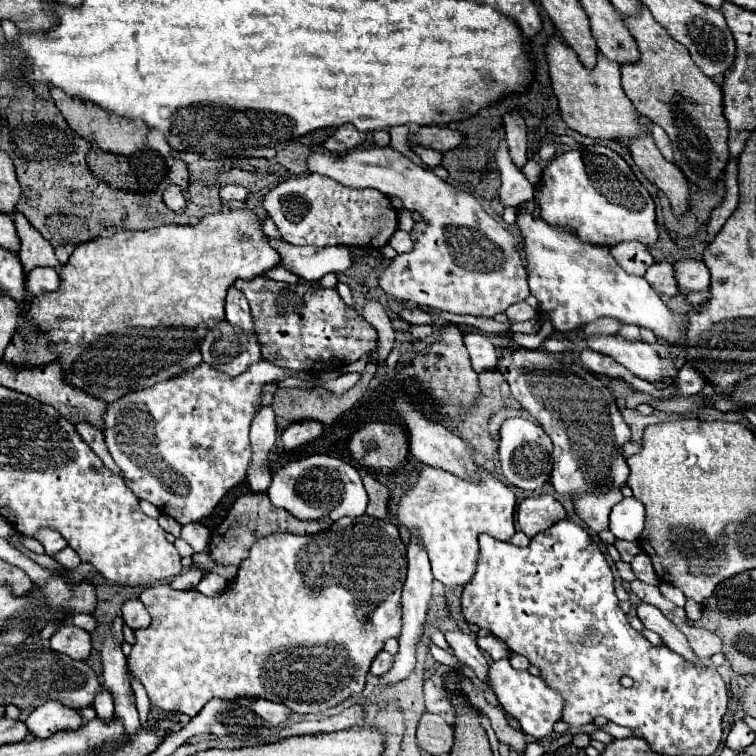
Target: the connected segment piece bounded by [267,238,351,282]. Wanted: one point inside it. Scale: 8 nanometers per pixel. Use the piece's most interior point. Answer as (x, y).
(310, 263)

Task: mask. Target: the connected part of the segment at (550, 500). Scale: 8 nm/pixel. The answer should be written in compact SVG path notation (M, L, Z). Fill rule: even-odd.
M533 494L525 498L517 510L519 530L529 538L565 518L567 518L565 508L551 494Z

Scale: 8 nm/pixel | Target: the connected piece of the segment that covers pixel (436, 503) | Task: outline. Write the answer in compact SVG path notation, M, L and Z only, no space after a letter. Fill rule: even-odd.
M425 466L417 484L401 498L397 508L399 522L419 534L419 542L427 548L435 580L445 586L465 586L477 568L479 534L509 540L515 534L515 494L497 476L487 474L483 484L473 484L447 474L439 468Z

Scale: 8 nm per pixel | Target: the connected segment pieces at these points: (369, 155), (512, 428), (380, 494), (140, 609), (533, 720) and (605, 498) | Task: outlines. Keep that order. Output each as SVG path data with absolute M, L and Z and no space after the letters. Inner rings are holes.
M389 146L369 148L369 150L351 150L347 154L317 152L309 156L307 166L311 172L327 174L329 178L351 188L375 188L383 192L385 196L399 196L403 202L403 208L421 214L421 220L417 220L411 230L413 250L407 254L397 254L391 266L379 276L379 286L387 294L405 302L415 302L419 306L439 308L439 310L447 310L455 314L487 316L487 318L493 318L497 312L505 312L511 304L523 302L529 296L527 270L511 232L493 216L489 216L473 196L461 190L455 190L453 186L437 178L431 170L417 166L401 152Z
M509 418L501 426L501 444L499 444L499 460L503 476L517 488L523 490L541 490L541 486L549 480L551 468L553 468L553 456L551 456L553 444L545 430L525 418Z
M365 476L363 478L363 484L365 484L365 490L369 494L369 516L373 518L387 518L387 506L389 506L389 496L391 496L391 490L377 482L373 476Z
M137 598L125 600L125 602L123 602L123 608L121 608L121 614L123 614L123 622L129 624L131 630L149 626L149 622L151 622L149 612L147 612L145 606L141 604L141 600L137 600Z
M501 658L491 664L489 668L489 682L493 692L497 694L501 706L519 720L525 734L533 736L535 740L541 740L553 732L553 724L561 720L561 708L563 698L553 692L539 676L529 674L527 670L515 670L509 662L509 658Z
M619 490L613 492L597 492L597 494L577 494L573 496L575 514L597 534L609 526L609 512L623 496Z

